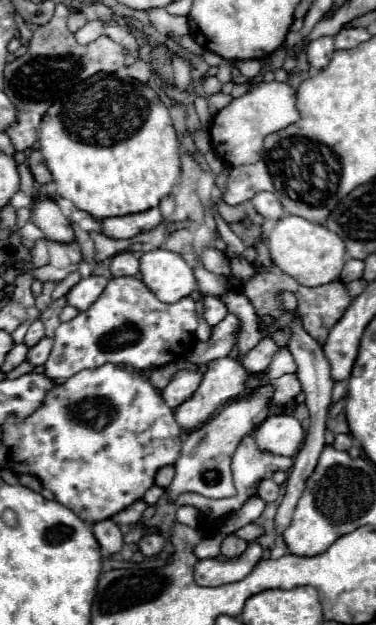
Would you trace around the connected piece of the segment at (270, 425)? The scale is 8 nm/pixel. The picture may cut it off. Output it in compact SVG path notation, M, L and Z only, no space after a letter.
M270 415L256 431L254 441L262 453L294 457L300 449L304 431L290 415Z

